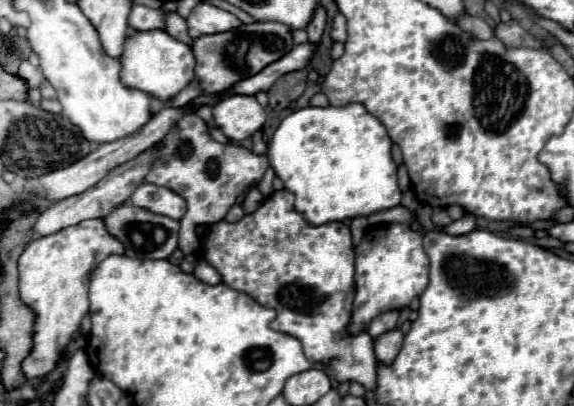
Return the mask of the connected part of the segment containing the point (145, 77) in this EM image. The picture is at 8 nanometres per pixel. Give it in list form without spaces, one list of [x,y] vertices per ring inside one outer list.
[[[163,30],[151,32],[135,32],[125,40],[125,52],[121,56],[121,76],[123,84],[133,90],[141,90],[161,102],[173,100],[193,78],[195,58],[191,46],[171,38]]]

